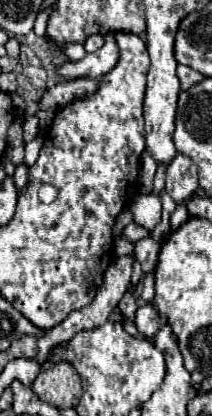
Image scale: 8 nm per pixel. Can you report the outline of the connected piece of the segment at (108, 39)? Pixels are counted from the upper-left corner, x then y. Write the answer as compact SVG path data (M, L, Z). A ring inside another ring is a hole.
M108 34L104 36L104 46L94 52L86 54L84 60L80 62L68 62L58 68L58 74L64 78L102 78L106 72L110 72L120 58L120 50L116 44L116 36Z

